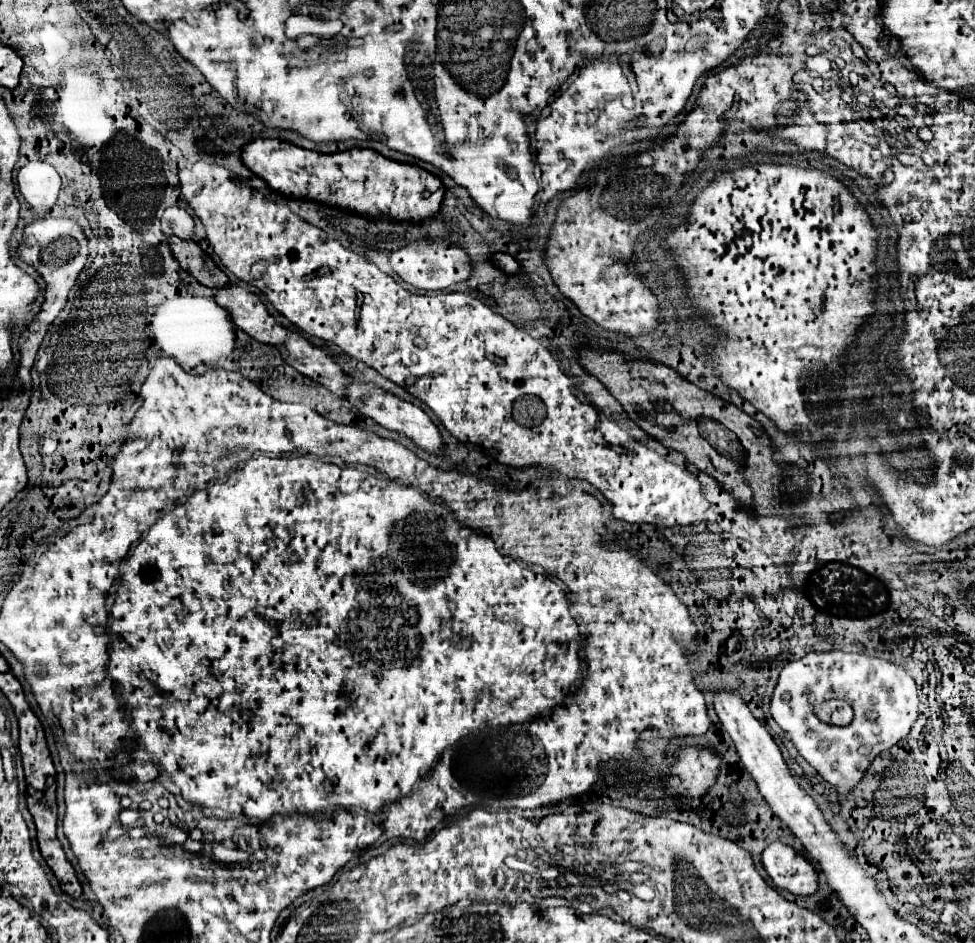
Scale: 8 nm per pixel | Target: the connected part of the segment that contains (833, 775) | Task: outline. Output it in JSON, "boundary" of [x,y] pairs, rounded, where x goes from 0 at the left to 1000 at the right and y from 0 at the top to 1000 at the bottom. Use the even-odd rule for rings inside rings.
{"boundary":[[[867,690],[828,692],[803,707],[793,733],[791,756],[828,809],[836,811],[838,820],[867,843],[904,796],[930,782],[941,762],[941,729],[926,707],[908,699]],[[848,741],[867,741],[877,754],[875,767],[861,771],[840,765],[834,752]]]}

